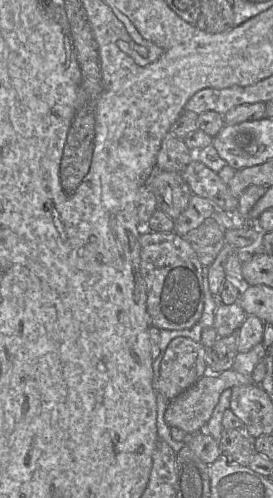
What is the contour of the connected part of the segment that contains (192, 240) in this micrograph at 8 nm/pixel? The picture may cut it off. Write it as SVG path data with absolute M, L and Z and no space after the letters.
M210 217L198 228L184 235L203 266L209 267L223 249L226 243L225 230L213 217Z

